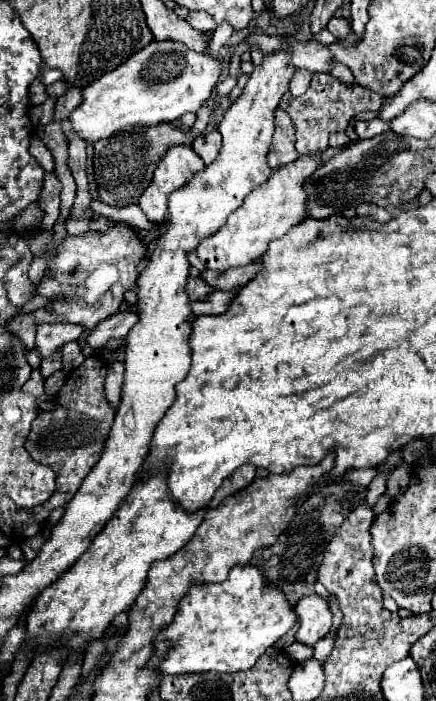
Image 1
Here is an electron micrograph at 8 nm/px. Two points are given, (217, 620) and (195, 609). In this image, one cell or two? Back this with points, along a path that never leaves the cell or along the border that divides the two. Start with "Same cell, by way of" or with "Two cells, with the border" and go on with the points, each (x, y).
Same cell, by way of (202, 615), (198, 607)

